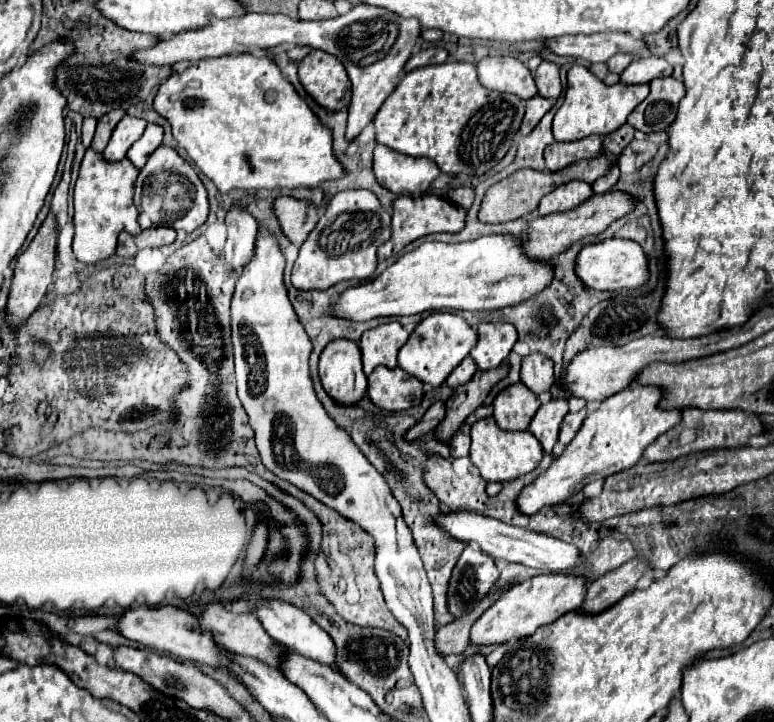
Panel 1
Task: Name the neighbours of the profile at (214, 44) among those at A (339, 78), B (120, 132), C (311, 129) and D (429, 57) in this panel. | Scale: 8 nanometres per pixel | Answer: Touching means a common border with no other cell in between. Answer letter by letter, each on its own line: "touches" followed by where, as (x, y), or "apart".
A: touches (343, 66)
B: apart
C: touches (219, 56)
D: touches (405, 64)

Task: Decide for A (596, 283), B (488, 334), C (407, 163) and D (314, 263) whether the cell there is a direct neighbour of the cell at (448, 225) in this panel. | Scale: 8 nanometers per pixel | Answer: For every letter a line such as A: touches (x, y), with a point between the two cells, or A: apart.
A: apart
B: apart
C: touches (413, 195)
D: touches (387, 239)

